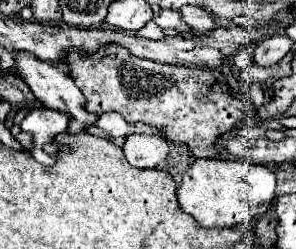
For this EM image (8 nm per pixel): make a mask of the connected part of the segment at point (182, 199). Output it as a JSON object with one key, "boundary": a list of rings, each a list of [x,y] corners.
{"boundary":[[[197,158],[187,172],[183,174],[181,186],[177,188],[179,208],[185,214],[191,214],[197,224],[203,228],[221,228],[221,226],[239,226],[251,220],[257,220],[261,214],[267,212],[275,198],[275,172],[263,164],[251,164],[241,160],[205,160]]]}

